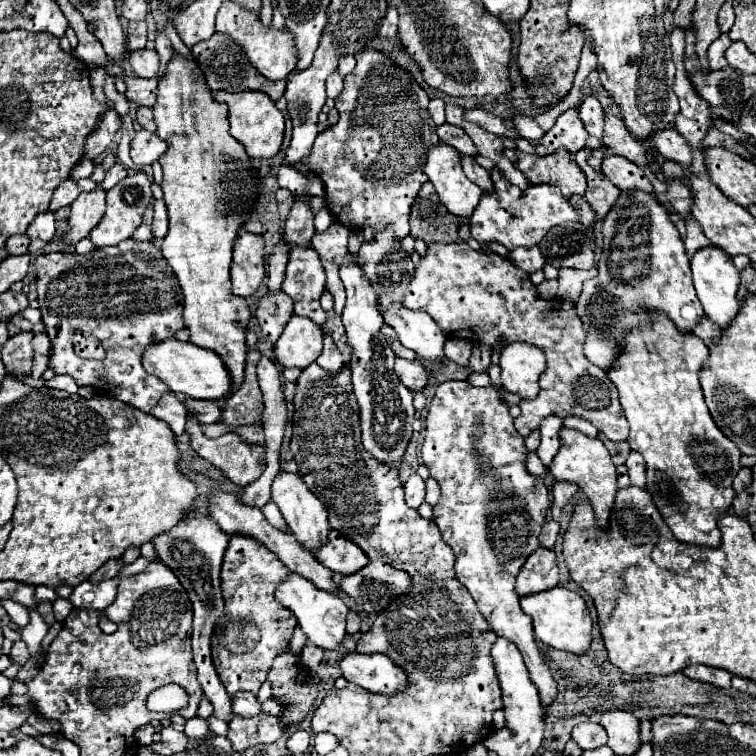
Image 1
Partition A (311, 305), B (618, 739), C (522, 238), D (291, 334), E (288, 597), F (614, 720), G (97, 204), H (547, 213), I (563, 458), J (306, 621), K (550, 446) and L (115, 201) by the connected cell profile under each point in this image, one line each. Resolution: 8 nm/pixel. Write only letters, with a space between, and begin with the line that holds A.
A
B F
C H
D
E J
G
I
K
L

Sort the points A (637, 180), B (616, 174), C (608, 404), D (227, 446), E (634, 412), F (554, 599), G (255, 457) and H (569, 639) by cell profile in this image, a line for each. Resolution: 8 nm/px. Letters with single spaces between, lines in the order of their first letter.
A B
C
D G
E
F H

